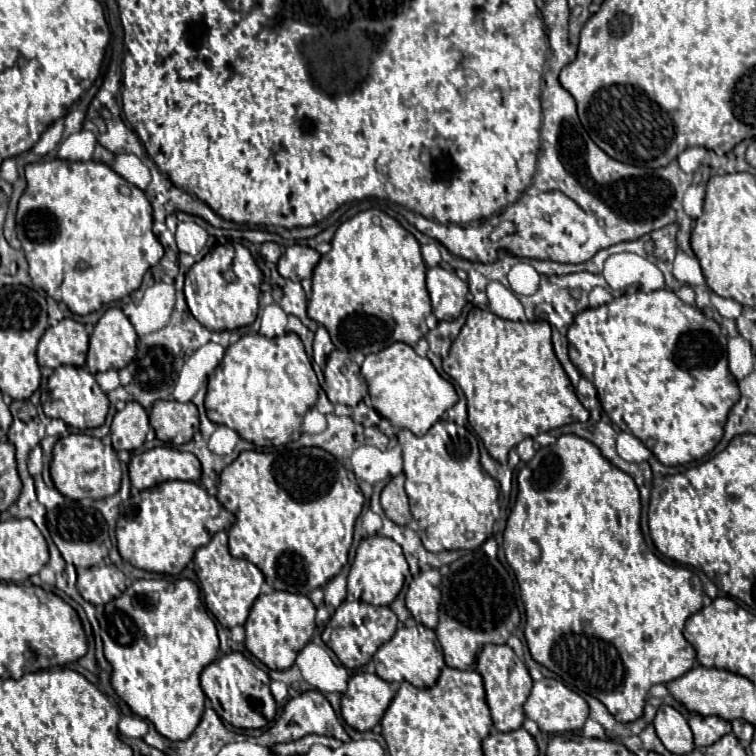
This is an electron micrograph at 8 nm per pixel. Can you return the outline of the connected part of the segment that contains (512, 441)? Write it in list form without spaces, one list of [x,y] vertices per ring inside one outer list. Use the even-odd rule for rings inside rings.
[[[473,308],[459,336],[453,340],[449,356],[443,360],[443,370],[465,392],[469,424],[483,440],[487,452],[501,464],[507,464],[509,450],[515,448],[521,440],[535,438],[541,432],[561,428],[569,422],[589,420],[589,412],[579,402],[569,376],[555,356],[551,344],[551,326],[547,322],[511,322],[495,316],[489,310]]]

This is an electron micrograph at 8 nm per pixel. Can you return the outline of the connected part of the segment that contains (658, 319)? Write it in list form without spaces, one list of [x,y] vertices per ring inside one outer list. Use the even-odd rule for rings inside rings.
[[[661,288],[653,292],[633,292],[611,302],[587,308],[575,316],[567,332],[569,358],[577,370],[593,382],[605,414],[623,432],[637,436],[665,466],[683,466],[701,460],[723,438],[725,418],[739,400],[735,378],[727,370],[725,342],[719,324],[685,304],[675,292]]]

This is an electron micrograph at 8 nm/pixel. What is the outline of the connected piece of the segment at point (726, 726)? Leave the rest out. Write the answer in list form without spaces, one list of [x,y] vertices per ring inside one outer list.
[[[693,712],[689,716],[689,726],[693,730],[693,738],[695,738],[697,748],[709,746],[715,740],[719,740],[721,736],[731,732],[731,722],[727,722],[719,716],[701,716],[697,712]]]

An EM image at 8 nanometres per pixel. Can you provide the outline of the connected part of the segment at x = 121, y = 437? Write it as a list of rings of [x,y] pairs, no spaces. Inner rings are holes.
[[[127,402],[123,410],[113,416],[111,438],[115,450],[137,450],[143,446],[149,432],[149,418],[139,402]]]

